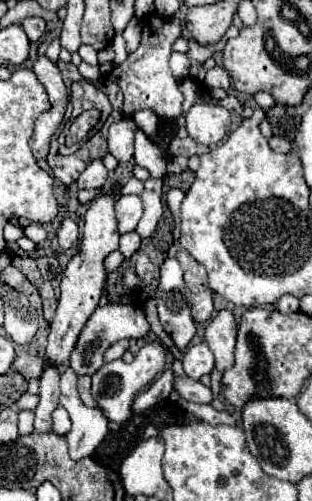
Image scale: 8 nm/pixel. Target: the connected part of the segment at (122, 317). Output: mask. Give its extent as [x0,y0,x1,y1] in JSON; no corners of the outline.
[69,304,149,376]

